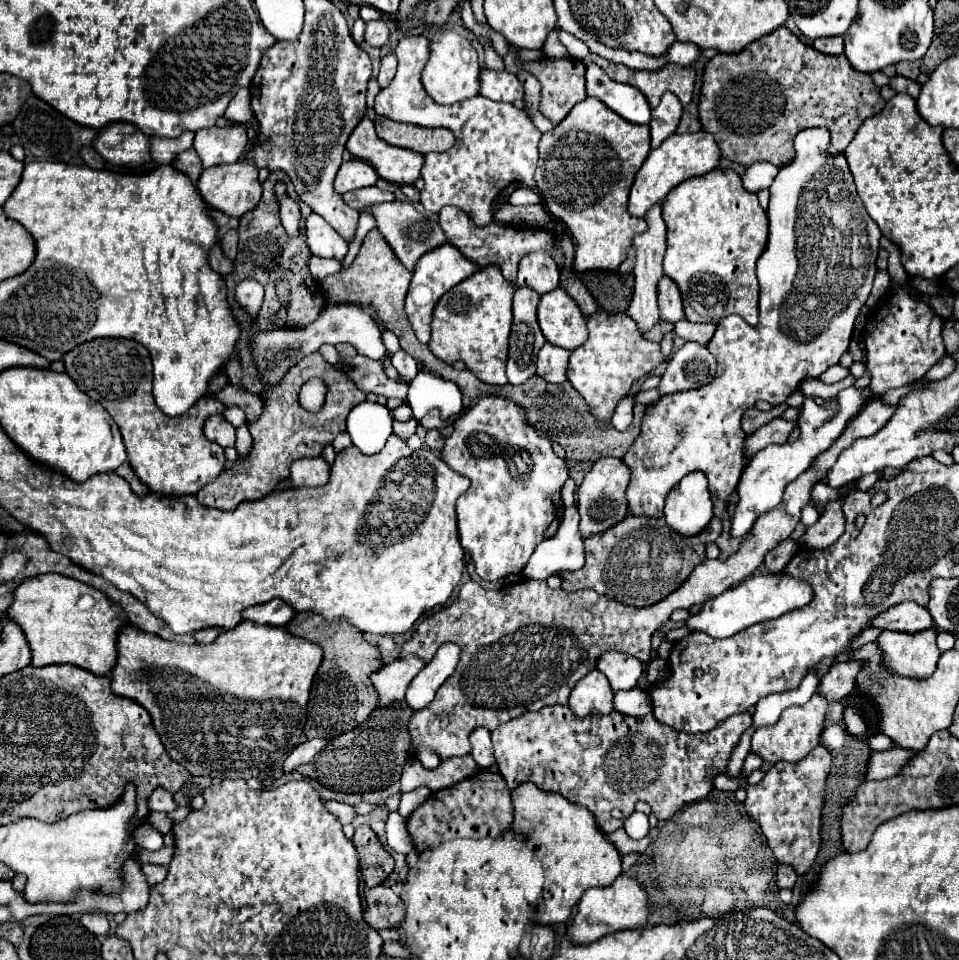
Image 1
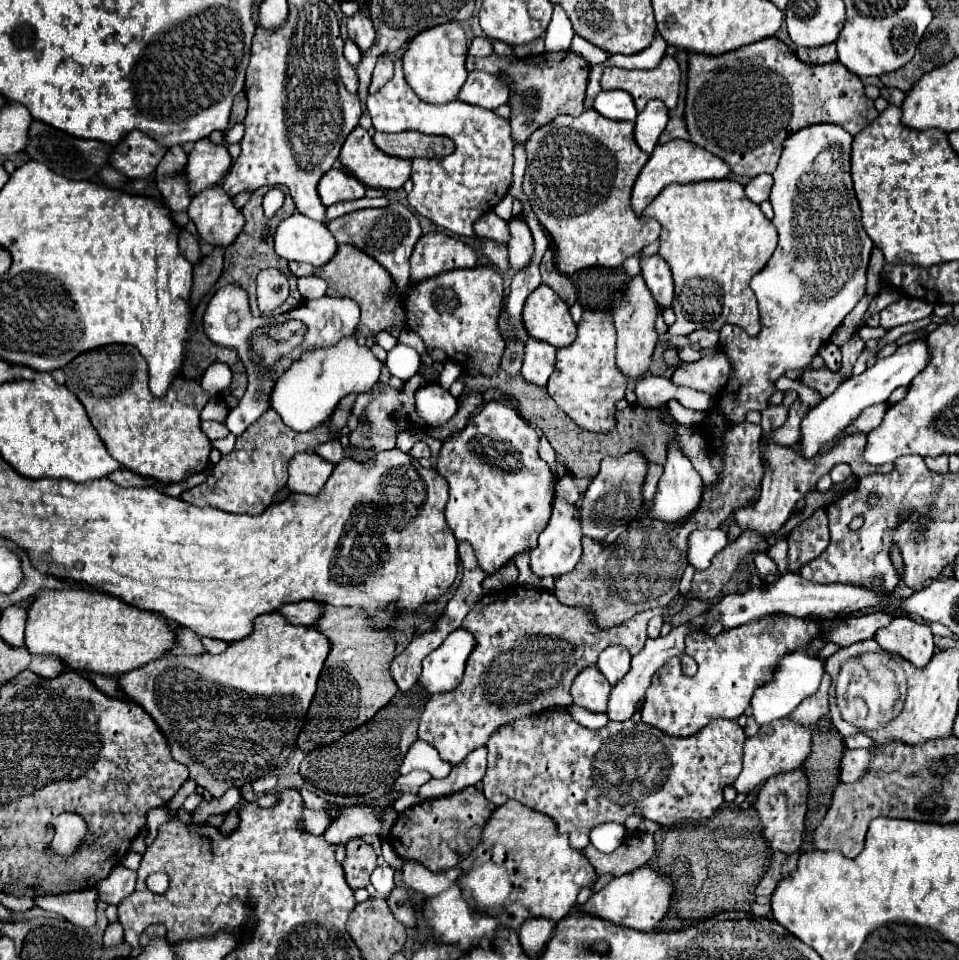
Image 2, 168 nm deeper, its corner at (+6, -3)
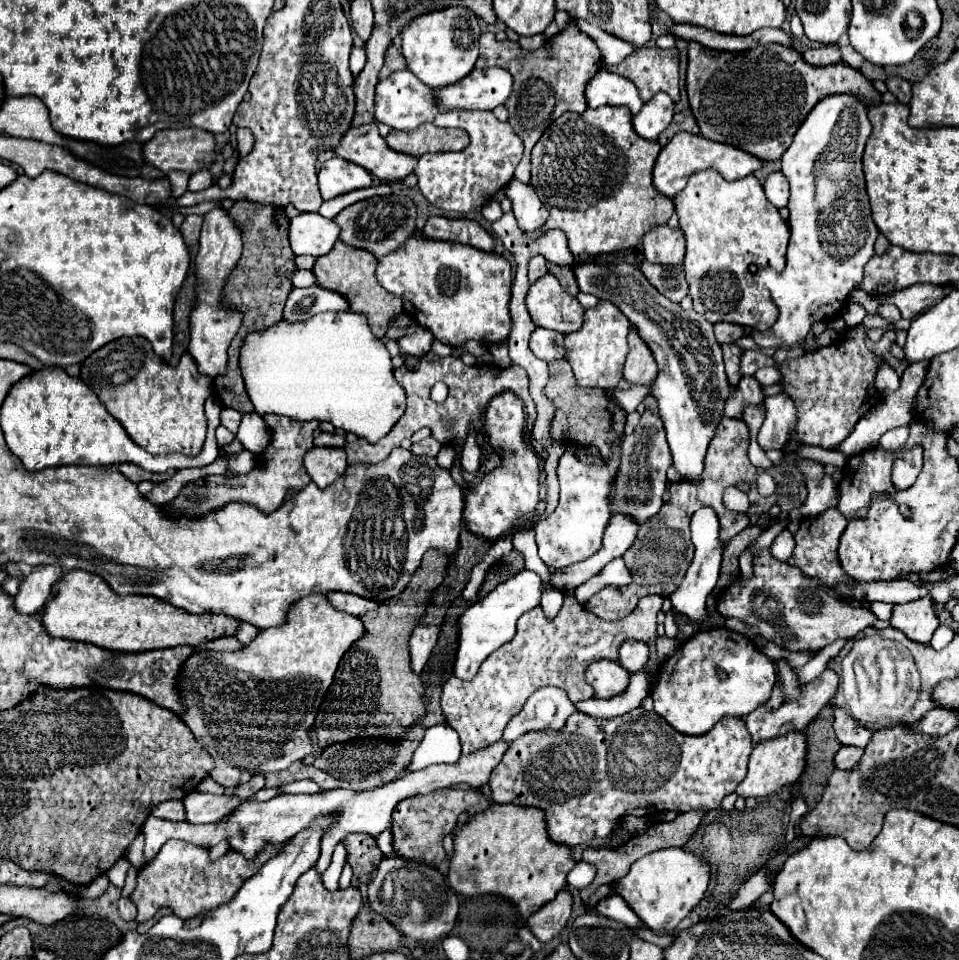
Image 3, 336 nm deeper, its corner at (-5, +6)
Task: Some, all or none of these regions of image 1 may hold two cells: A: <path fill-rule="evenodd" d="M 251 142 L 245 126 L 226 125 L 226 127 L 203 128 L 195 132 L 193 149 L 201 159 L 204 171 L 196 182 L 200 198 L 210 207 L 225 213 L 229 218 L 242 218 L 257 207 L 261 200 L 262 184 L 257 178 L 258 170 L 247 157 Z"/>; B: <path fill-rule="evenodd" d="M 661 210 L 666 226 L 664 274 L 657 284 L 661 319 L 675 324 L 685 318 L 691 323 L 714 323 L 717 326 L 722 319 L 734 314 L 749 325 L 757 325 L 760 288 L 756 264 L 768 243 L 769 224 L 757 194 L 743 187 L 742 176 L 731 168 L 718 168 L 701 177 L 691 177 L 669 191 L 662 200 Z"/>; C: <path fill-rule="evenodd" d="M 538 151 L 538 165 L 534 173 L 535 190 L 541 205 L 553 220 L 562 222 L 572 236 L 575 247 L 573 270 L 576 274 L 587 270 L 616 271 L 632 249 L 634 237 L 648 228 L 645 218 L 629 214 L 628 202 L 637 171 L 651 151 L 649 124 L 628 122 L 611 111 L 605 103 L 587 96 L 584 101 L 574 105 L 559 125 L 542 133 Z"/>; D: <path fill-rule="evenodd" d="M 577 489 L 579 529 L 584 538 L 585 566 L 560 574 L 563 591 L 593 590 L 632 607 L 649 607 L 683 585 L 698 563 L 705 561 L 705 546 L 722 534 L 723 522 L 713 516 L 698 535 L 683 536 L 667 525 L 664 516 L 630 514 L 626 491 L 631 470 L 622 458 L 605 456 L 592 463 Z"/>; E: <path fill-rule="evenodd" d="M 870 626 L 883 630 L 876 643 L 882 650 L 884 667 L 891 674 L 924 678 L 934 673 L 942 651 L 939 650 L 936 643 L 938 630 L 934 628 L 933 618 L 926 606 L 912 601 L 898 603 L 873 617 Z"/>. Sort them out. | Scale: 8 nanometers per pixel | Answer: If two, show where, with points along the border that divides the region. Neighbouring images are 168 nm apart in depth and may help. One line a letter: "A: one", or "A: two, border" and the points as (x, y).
A: two, border (246, 155), (244, 154), (236, 162), (210, 166), (204, 169)
B: two, border (664, 274), (678, 287), (684, 317)
C: one
D: two, border (629, 514), (609, 529), (590, 534), (584, 538)
E: two, border (933, 628), (929, 627), (915, 632), (883, 630)

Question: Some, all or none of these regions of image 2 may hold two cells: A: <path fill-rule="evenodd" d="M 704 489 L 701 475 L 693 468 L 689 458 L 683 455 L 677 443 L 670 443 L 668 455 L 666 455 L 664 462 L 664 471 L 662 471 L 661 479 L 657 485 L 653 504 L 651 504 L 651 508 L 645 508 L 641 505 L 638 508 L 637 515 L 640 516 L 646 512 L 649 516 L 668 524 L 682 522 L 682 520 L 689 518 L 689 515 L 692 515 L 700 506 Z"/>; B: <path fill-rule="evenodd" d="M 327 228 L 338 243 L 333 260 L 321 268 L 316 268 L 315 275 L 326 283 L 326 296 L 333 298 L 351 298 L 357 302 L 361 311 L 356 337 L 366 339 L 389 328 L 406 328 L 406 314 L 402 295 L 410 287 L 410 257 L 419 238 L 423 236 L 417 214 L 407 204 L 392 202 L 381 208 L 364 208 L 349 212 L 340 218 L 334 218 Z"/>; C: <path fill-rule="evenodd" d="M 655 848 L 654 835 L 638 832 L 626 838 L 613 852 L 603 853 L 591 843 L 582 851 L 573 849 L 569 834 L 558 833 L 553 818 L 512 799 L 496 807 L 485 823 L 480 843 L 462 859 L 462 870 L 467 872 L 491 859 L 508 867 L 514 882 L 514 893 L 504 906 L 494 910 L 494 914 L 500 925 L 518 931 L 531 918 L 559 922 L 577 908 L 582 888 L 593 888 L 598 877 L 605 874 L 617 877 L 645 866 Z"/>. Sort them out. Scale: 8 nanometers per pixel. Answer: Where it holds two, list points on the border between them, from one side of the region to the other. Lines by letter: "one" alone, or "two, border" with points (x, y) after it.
A: one
B: two, border (338, 245), (340, 243), (355, 245), (373, 257), (393, 278), (395, 289), (401, 295)
C: two, border (582, 851), (590, 864), (598, 876)

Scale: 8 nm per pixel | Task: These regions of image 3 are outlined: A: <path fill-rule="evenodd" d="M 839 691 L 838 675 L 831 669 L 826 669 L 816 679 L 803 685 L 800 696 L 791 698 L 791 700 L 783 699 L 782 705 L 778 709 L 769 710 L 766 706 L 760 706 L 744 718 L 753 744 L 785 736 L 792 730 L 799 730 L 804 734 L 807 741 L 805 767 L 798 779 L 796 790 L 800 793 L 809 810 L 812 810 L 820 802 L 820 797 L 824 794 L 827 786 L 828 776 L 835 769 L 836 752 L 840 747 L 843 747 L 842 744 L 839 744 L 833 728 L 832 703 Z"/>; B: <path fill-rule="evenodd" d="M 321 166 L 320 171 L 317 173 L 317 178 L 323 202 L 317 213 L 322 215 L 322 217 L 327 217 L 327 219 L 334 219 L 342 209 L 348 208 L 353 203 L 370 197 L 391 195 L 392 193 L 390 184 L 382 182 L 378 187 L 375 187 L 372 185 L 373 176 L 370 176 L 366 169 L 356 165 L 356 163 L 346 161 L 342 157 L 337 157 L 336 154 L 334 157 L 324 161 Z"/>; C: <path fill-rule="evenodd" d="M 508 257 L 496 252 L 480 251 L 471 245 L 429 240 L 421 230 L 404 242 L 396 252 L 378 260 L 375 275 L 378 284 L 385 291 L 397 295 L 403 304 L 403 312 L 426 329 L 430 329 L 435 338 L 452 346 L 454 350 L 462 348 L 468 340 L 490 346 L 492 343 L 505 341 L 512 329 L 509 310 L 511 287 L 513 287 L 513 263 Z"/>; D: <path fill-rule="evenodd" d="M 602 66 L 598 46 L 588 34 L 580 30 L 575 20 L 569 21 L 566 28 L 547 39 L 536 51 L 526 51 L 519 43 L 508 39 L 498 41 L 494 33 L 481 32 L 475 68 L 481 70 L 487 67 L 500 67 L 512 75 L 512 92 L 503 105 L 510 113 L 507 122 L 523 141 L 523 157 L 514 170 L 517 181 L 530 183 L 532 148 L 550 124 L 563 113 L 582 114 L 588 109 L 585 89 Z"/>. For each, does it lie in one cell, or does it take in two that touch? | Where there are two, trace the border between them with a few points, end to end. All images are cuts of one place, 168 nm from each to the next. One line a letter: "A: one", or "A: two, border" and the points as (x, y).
A: two, border (831, 703), (827, 704), (801, 731)
B: two, border (371, 185), (354, 188), (323, 201)
C: one
D: one

